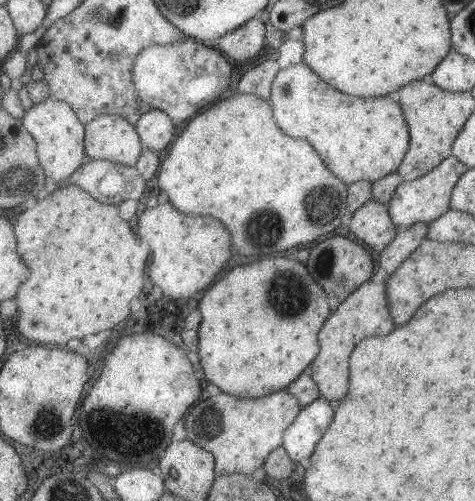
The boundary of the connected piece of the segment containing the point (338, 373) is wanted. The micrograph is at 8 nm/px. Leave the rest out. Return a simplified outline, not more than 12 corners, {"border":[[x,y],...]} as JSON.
{"border":[[367,281],[319,333],[310,367],[322,397],[350,393],[350,358],[362,340],[397,324],[387,281]]}

